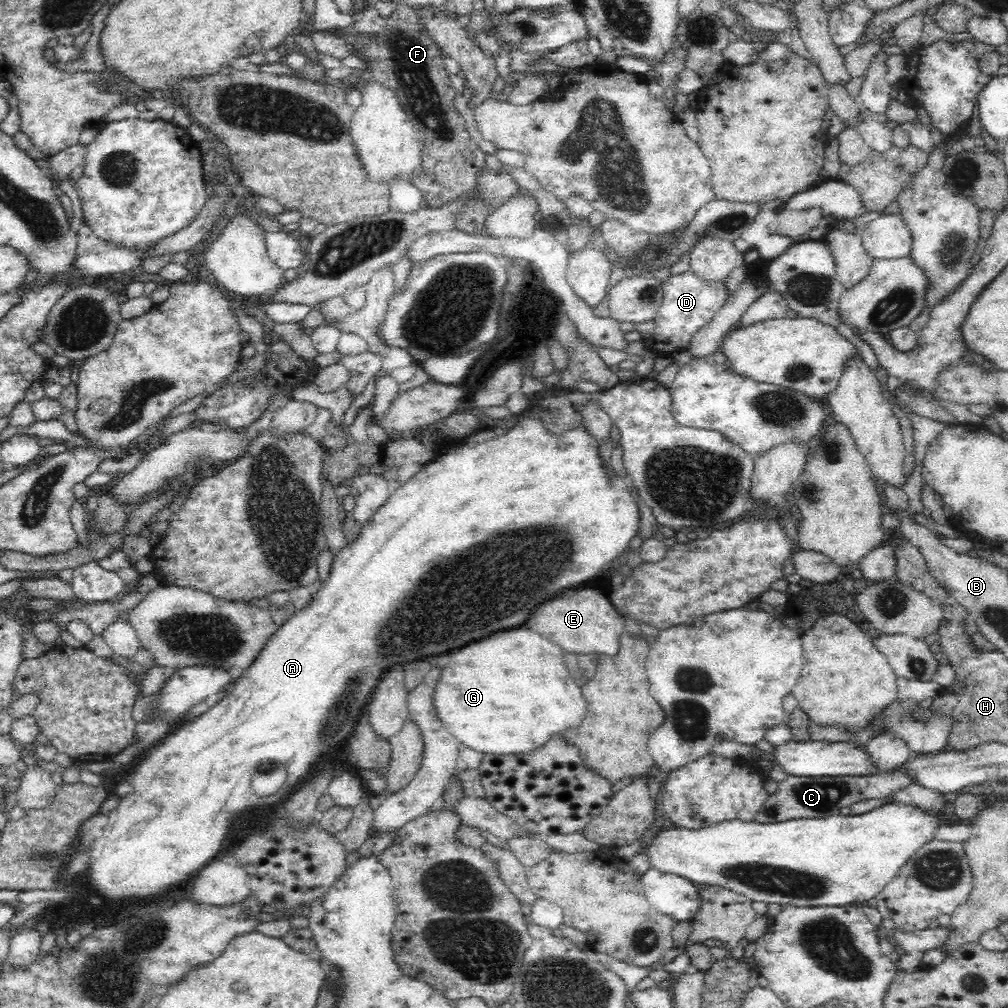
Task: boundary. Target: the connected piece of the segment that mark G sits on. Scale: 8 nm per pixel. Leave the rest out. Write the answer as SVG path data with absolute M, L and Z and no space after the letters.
M526 628L504 630L480 644L458 648L452 652L450 661L441 670L434 690L433 705L438 719L461 745L482 754L507 755L540 748L552 735L576 728L586 716L587 702L582 690L570 682L568 670L562 662L564 650L558 644Z

